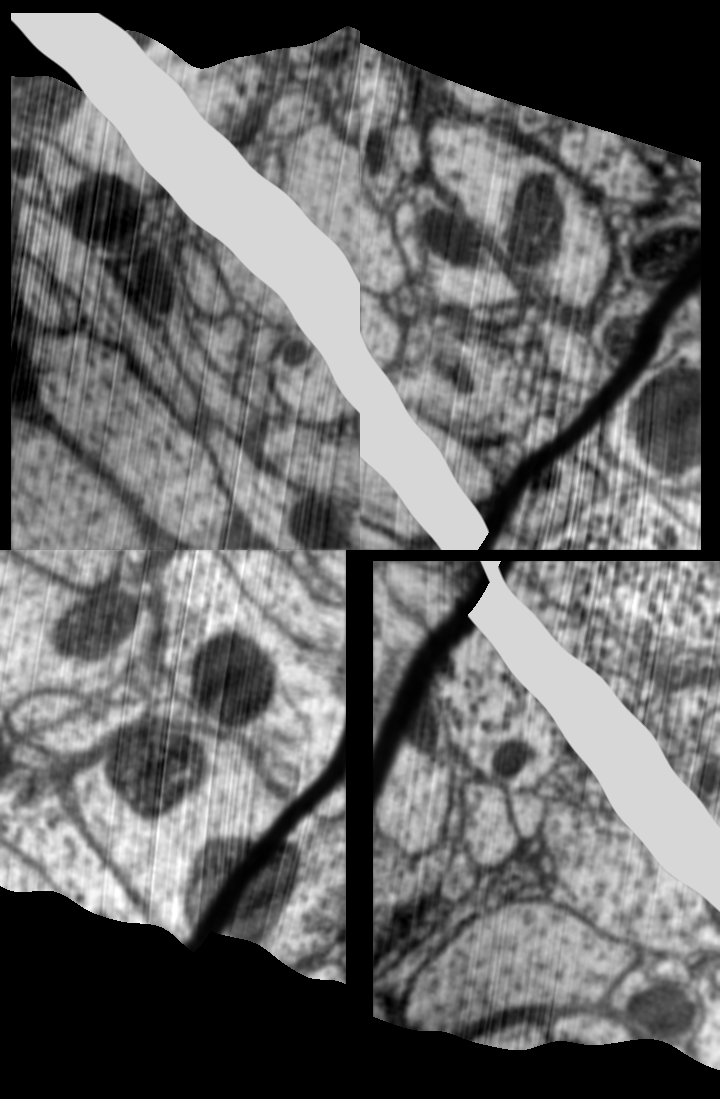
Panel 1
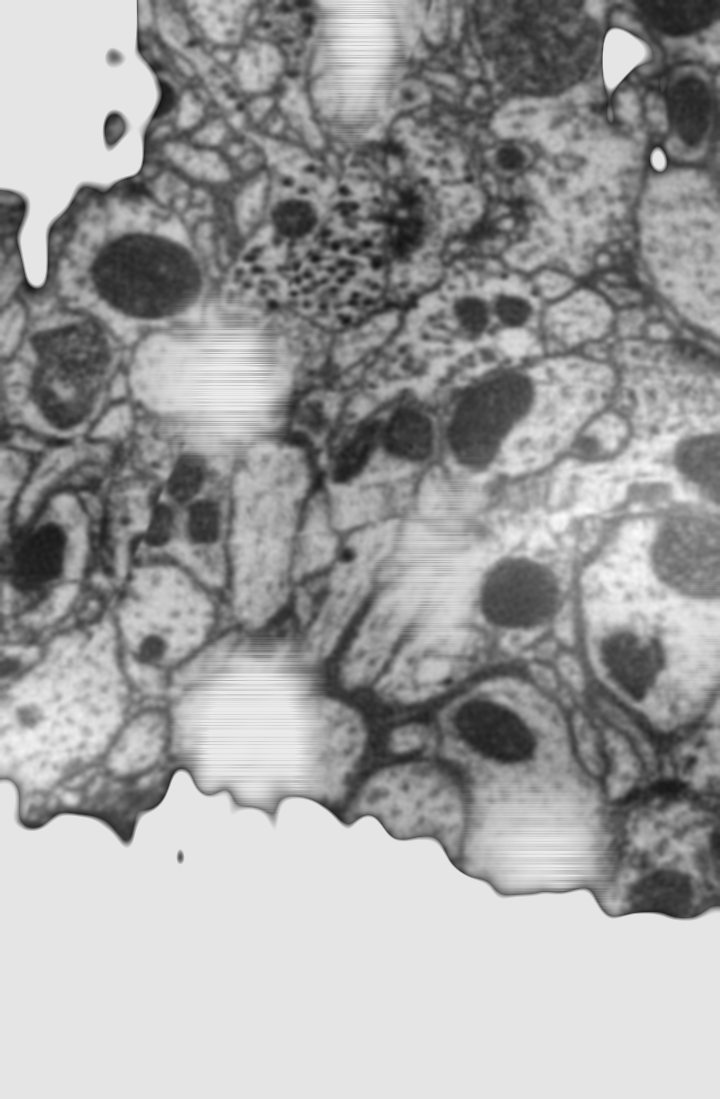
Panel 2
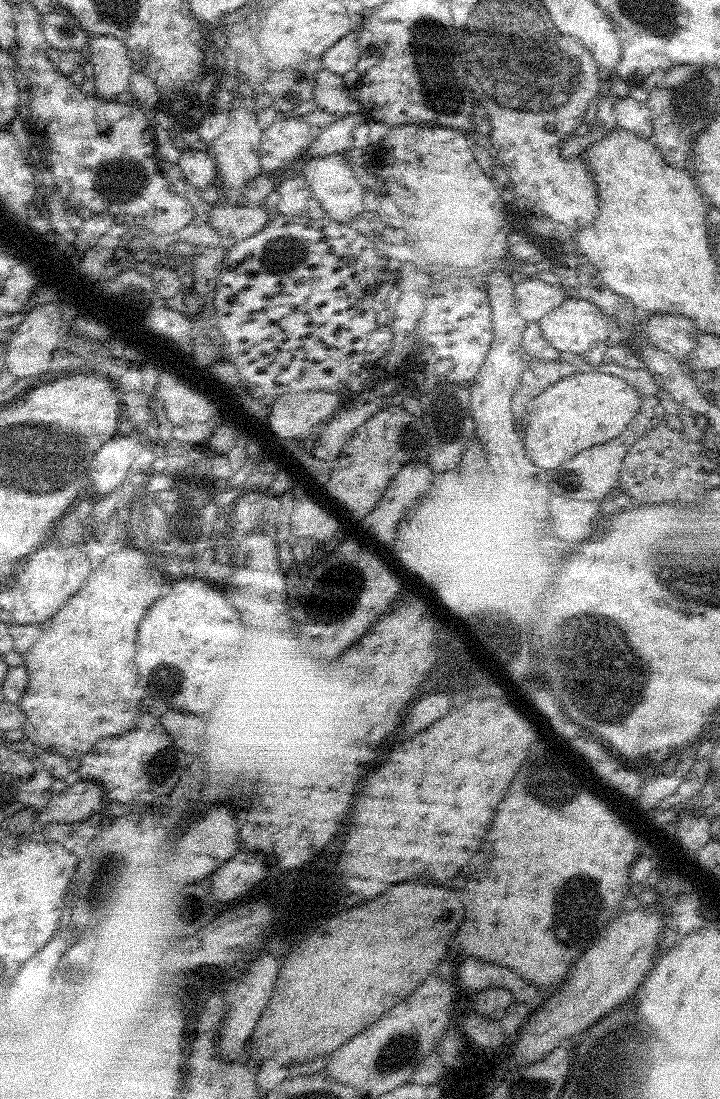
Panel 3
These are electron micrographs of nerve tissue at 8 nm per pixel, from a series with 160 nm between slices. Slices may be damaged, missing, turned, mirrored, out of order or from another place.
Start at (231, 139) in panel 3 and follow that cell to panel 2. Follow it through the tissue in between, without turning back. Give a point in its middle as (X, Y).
(258, 65)

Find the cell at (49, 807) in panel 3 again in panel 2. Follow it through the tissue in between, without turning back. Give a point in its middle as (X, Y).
(141, 745)

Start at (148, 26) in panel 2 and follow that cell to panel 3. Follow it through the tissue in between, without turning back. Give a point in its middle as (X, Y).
(113, 73)

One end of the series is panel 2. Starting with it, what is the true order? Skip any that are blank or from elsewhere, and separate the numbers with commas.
2, 1, 3

